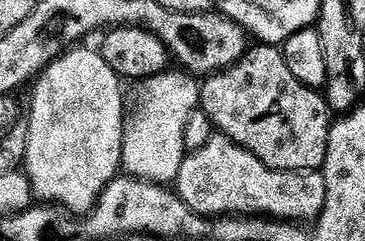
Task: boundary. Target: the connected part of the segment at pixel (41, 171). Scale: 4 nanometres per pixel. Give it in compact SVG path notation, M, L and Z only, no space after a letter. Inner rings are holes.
M75 47L63 54L61 57L55 58L42 73L39 74L34 82L35 94L31 97L31 118L25 121L27 127L27 159L25 162L25 172L27 178L31 181L32 194L40 202L54 203L56 206L62 207L66 212L72 215L86 215L95 208L100 194L107 189L109 182L120 176L121 166L123 163L123 135L125 132L125 117L123 121L123 89L121 86L121 78L115 74L113 67L109 67L109 63L105 63L102 52L91 49L83 49L87 47Z

